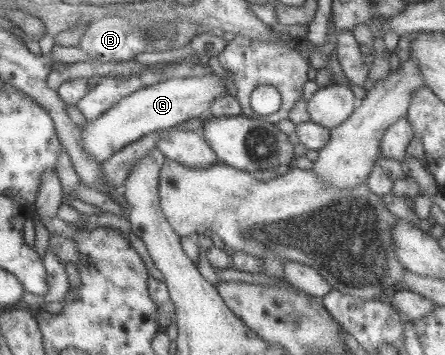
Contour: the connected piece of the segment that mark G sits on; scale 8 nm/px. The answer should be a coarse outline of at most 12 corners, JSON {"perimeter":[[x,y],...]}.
{"perimeter":[[214,73],[124,97],[83,126],[103,164],[154,131],[208,113],[226,93]]}

